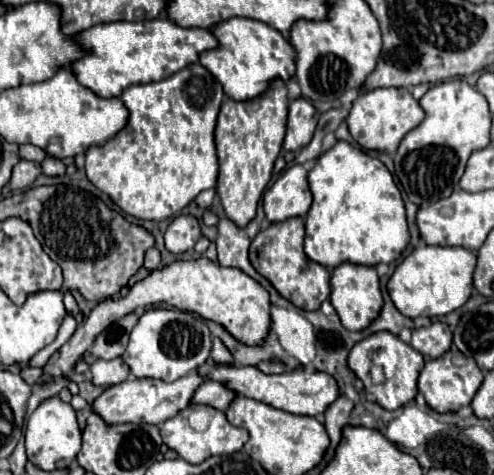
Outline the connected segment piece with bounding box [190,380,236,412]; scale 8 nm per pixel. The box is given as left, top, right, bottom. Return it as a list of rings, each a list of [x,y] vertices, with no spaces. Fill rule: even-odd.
[[[204,380],[198,386],[198,390],[194,392],[190,402],[192,404],[206,404],[206,406],[212,406],[212,408],[224,412],[234,396],[236,394],[232,390],[228,390],[226,386],[222,386],[218,382],[212,382],[212,380]]]

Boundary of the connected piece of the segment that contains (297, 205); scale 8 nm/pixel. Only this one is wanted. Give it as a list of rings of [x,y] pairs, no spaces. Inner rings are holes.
[[[300,164],[288,166],[262,198],[264,214],[270,222],[304,216],[310,210],[312,194],[306,180],[308,172]]]

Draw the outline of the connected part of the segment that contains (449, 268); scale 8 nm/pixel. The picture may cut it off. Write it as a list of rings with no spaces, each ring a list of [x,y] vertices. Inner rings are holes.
[[[420,246],[406,256],[390,276],[386,288],[394,306],[408,318],[444,316],[460,308],[472,292],[474,252],[458,246]]]

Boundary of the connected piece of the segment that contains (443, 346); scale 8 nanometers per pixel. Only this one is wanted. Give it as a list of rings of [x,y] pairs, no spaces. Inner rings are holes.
[[[432,322],[430,326],[416,328],[410,340],[410,346],[420,352],[424,358],[442,356],[452,344],[452,332],[444,322]]]

